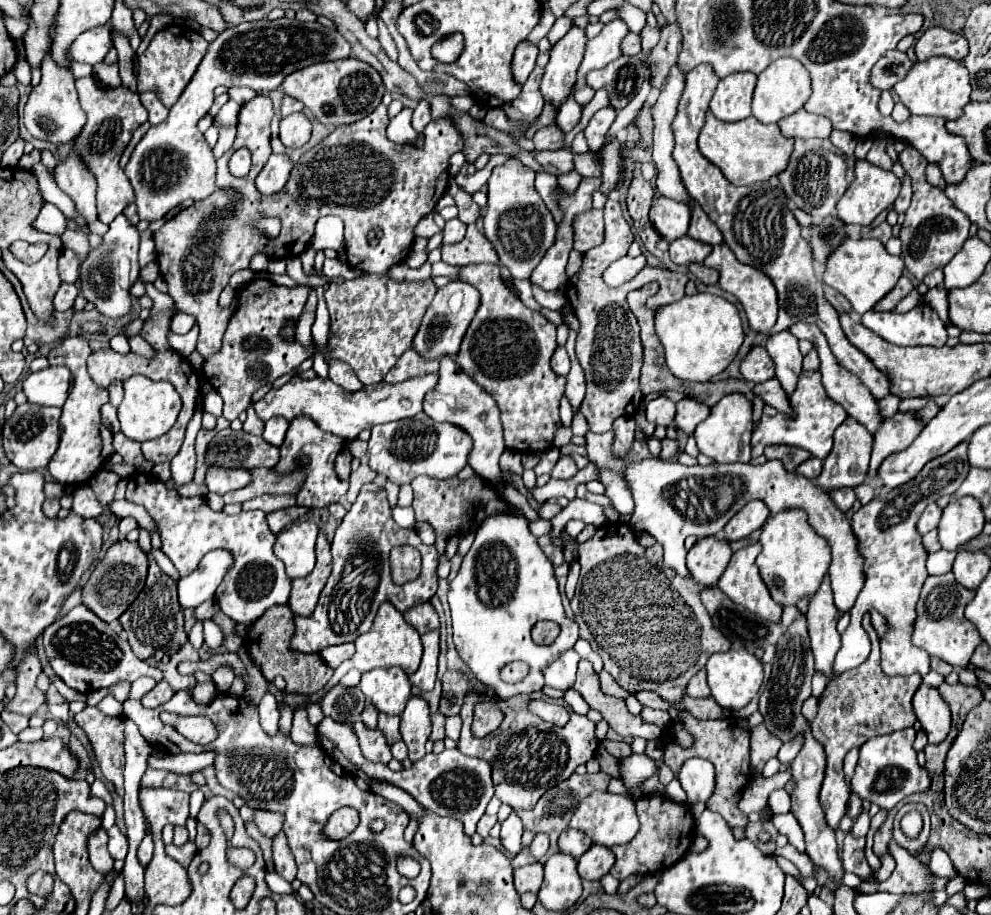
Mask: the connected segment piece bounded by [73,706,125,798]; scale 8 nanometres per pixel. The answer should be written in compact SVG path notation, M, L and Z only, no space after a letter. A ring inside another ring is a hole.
M85 706L73 720L87 734L105 780L109 780L115 786L115 794L123 798L123 718L111 718L93 706Z

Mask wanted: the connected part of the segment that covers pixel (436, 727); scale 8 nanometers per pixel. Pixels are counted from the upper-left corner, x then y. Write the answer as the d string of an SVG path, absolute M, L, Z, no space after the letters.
M441 712L431 714L431 722L433 722L433 732L431 732L431 740L443 740L445 738L445 716Z

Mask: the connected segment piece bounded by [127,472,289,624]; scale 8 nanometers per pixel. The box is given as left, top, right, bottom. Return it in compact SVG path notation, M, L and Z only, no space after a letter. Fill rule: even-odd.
M133 472L127 478L127 500L145 506L149 516L157 522L163 542L161 550L171 558L171 562L179 570L179 576L191 574L209 550L225 548L235 554L235 566L231 568L231 572L227 572L223 584L217 588L215 600L229 618L233 618L235 622L251 624L269 606L287 604L289 600L289 578L285 574L285 566L273 554L275 534L269 532L267 514L263 510L239 512L235 516L215 512L209 508L205 498L199 498L205 497L208 492L205 484L198 485L194 482L167 488L163 482L145 472Z

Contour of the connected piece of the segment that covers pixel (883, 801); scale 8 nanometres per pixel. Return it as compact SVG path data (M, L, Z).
M905 728L903 732L891 732L887 736L875 736L875 740L867 740L867 744L863 744L859 750L859 762L851 782L853 792L887 810L891 810L909 794L927 792L927 788L931 788L931 778L927 776L927 770L917 762L913 740L915 728Z

